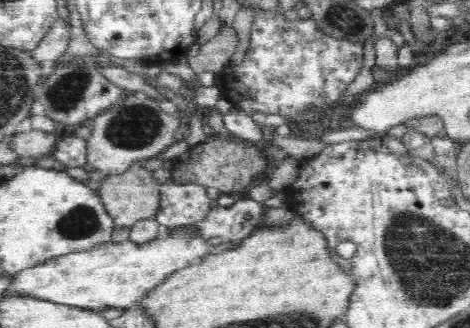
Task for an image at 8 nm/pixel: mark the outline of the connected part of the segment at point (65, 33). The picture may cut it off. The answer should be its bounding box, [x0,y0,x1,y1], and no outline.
[29,18,71,64]

